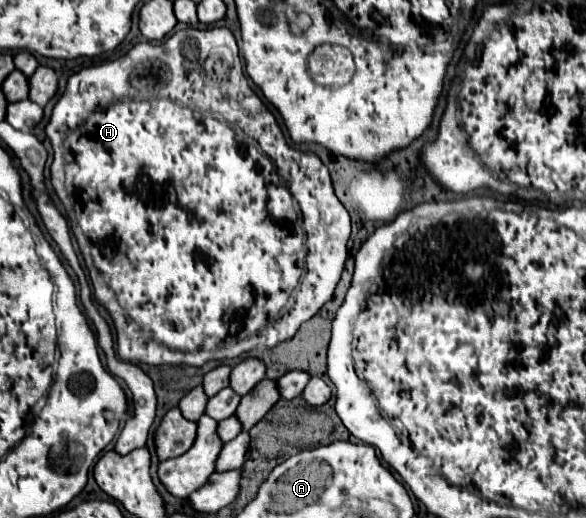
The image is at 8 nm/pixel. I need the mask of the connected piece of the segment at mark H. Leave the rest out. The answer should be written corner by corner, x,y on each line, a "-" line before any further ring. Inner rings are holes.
213,26
213,28
185,28
185,30
179,30
175,32
173,36
169,36
167,40
163,40
161,44
139,44
135,46
129,54
125,54
123,58
119,60
112,60
108,62
101,63
101,65
91,65
83,67
79,72
75,72
73,76
69,76
67,80
67,86
65,86
65,92
59,96
53,112
51,112
51,118
45,126
45,134
47,138
51,140
51,146
53,146
53,164
51,164
51,184
59,196
59,200
63,200
63,206
67,206
67,212
71,212
71,216
75,216
77,224
81,226
81,230
87,234
87,238
91,240
91,243
78,242
82,244
81,253
84,257
84,261
87,267
89,280
93,283
93,297
98,300
109,312
109,316
113,318
113,324
117,328
117,356
123,360
123,362
137,362
137,364
151,364
151,366
161,366
161,364
187,364
187,366
203,366
205,362
209,360
227,360
227,358
237,358
245,352
251,352
259,346
263,348
273,348
277,346
279,342
285,342
289,338
295,336
295,332
299,330
299,326
303,322
307,322
309,318
313,318
319,308
331,300
333,296
333,290
341,278
341,272
343,272
343,266
345,266
345,260
347,260
347,240
349,240
349,234
351,234
351,218
349,218
349,212
345,210
345,206
339,202
339,198
335,196
333,192
333,184
331,184
331,178
329,178
329,170
323,166
323,162
319,160
317,154
313,152
299,152
291,146
287,146
285,142
285,136
281,132
281,128
277,126
275,122
275,116
267,110
267,106
261,102
261,98
249,88
249,82
247,78
243,76
243,66
241,66
241,58
239,58
239,48
237,48
237,42
231,34
229,28
225,26
-
207,106
215,108
219,106
221,112
227,108
227,116
231,122
221,122
217,118
217,112
209,110
209,112
203,112
207,110
-
63,144
67,148
67,152
71,154
71,164
65,166
65,176
63,176

